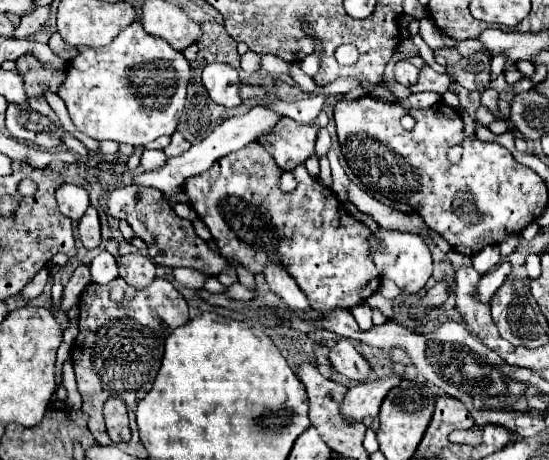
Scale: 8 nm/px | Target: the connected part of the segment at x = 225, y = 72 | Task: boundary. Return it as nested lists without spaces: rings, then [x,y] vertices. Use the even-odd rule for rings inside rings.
[[[219,61],[209,63],[203,69],[201,81],[215,103],[221,103],[225,107],[237,107],[241,103],[241,77],[233,65]]]

